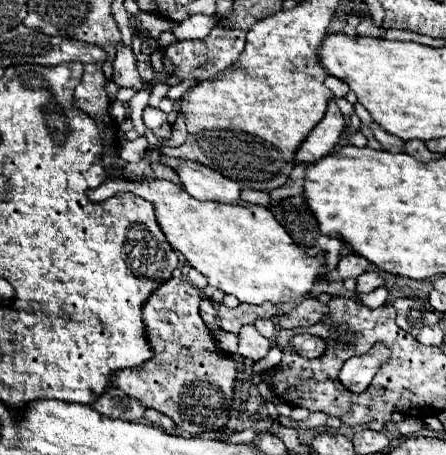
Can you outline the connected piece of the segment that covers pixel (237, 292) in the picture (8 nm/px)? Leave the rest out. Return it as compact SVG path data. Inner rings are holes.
M108 176L104 184L88 190L88 198L92 202L104 202L118 192L132 192L152 202L158 226L168 244L182 252L188 264L208 278L210 286L220 288L224 294L236 296L240 302L262 304L270 300L292 306L298 304L318 282L322 282L316 272L324 260L318 256L306 256L304 248L292 242L288 232L266 206L248 202L200 202L174 182L122 176Z

